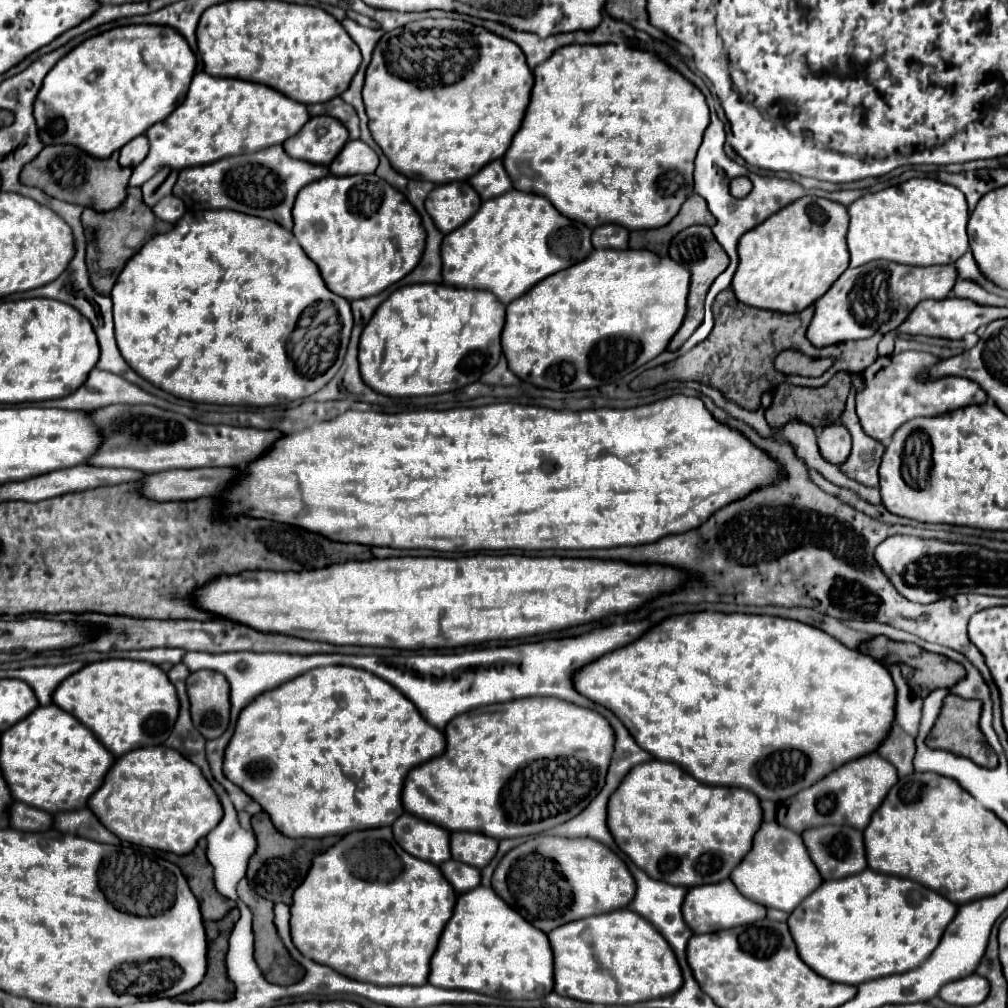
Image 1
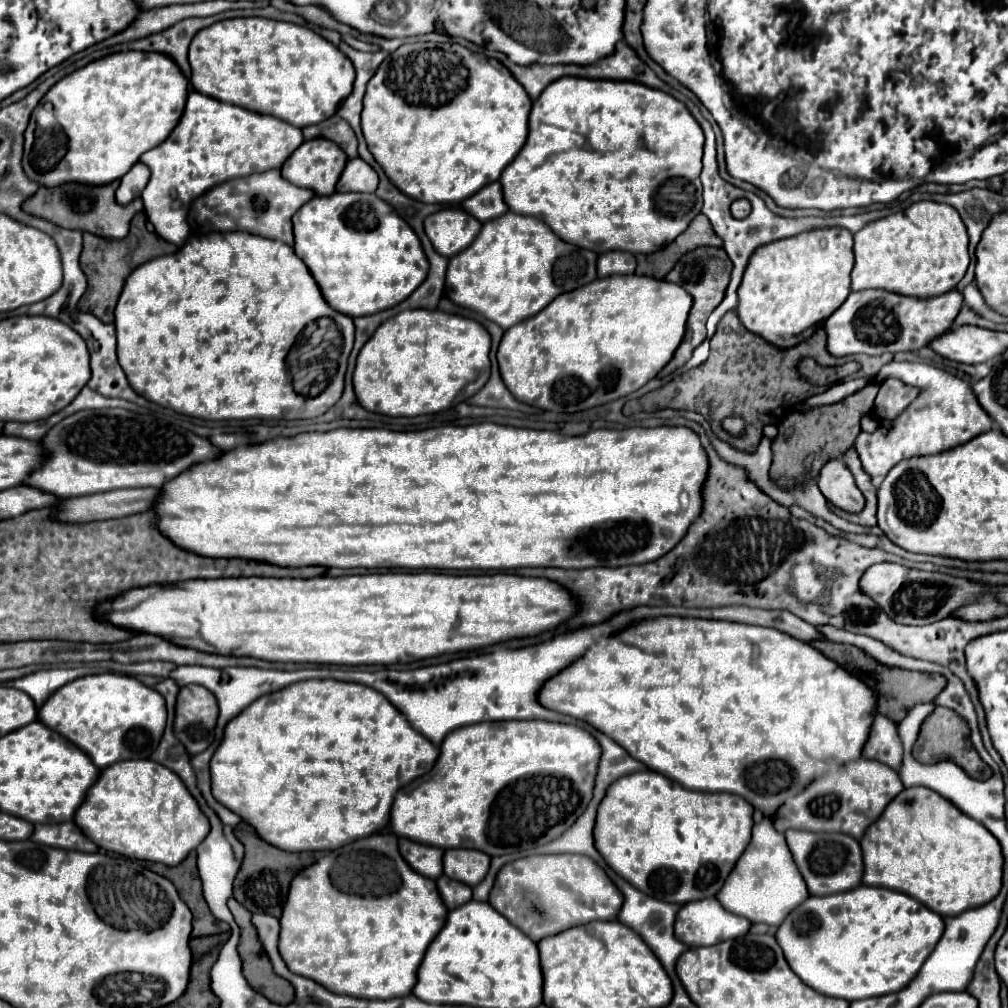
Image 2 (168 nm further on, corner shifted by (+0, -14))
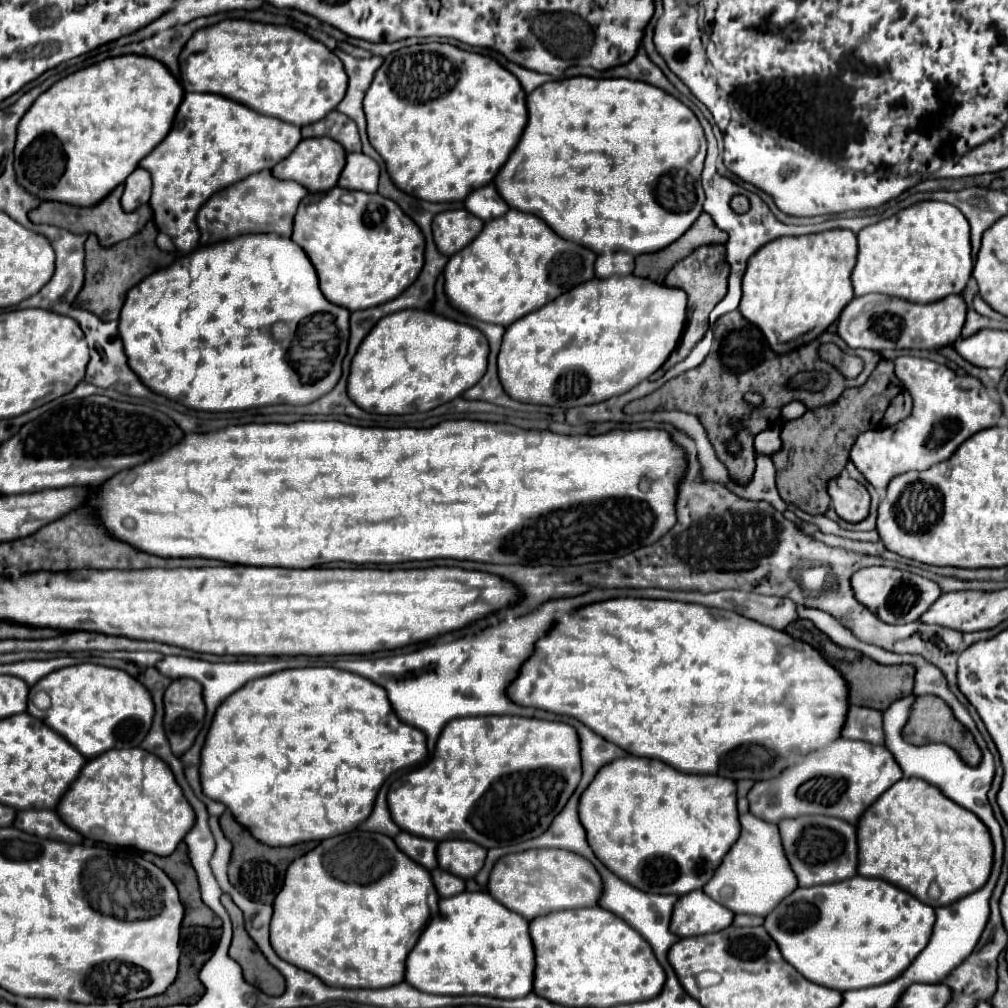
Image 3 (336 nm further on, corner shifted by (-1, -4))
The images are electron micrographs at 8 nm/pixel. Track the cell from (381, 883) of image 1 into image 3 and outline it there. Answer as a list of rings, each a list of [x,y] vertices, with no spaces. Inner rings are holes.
[[[352,830],[322,840],[314,850],[288,866],[284,886],[274,898],[270,942],[282,960],[322,978],[330,986],[386,988],[404,980],[406,956],[418,942],[428,920],[438,912],[438,900],[440,896],[434,890],[430,872],[402,854],[392,838]]]

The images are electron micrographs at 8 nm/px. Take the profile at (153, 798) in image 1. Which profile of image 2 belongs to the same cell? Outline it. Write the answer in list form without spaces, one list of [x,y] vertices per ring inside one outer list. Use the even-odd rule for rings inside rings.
[[[123,760],[101,770],[97,784],[93,784],[93,788],[87,792],[81,810],[75,812],[75,824],[85,832],[85,836],[89,836],[89,840],[107,852],[135,860],[161,862],[165,866],[181,864],[187,854],[195,850],[201,840],[205,840],[211,828],[207,816],[201,812],[191,792],[185,788],[185,784],[181,784],[181,778],[153,760]]]

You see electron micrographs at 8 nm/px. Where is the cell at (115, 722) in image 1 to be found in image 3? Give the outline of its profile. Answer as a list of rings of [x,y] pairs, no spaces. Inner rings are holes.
[[[76,664],[54,674],[46,674],[38,686],[30,688],[28,714],[42,718],[46,726],[62,734],[84,758],[96,758],[112,748],[134,748],[142,742],[150,730],[154,704],[150,692],[130,674],[116,668],[106,668],[98,664]],[[44,690],[50,696],[50,708],[38,710],[32,704],[32,696]]]

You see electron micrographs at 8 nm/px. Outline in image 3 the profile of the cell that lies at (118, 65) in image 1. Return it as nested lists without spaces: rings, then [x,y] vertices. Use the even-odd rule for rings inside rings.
[[[116,56],[58,80],[18,124],[16,180],[40,202],[94,206],[166,138],[184,98],[180,82],[152,58]]]

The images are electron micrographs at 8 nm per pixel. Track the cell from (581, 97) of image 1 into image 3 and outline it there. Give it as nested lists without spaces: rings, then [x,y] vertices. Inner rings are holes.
[[[574,76],[566,80],[552,80],[542,86],[538,86],[534,92],[526,96],[526,108],[528,108],[528,124],[524,128],[524,134],[510,154],[508,162],[502,166],[502,170],[494,178],[494,186],[498,186],[498,194],[502,194],[502,200],[514,208],[528,214],[534,214],[542,218],[554,232],[558,232],[560,238],[566,238],[570,242],[578,242],[596,254],[614,252],[614,250],[626,250],[634,256],[638,254],[650,254],[658,252],[670,242],[676,242],[702,214],[702,202],[704,202],[704,190],[700,184],[702,164],[706,158],[706,138],[702,132],[702,126],[694,112],[684,106],[674,96],[666,94],[664,90],[638,82],[638,80],[626,80],[626,78],[588,78],[588,76]]]

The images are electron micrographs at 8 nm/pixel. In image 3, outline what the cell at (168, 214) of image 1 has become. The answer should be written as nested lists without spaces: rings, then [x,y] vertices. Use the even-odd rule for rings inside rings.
[[[190,92],[184,94],[182,104],[178,106],[174,126],[168,132],[168,136],[140,162],[144,170],[152,176],[152,198],[150,206],[154,210],[154,222],[160,232],[168,234],[176,248],[182,254],[190,254],[198,248],[200,230],[196,226],[196,214],[200,206],[216,194],[216,190],[224,190],[224,186],[230,186],[234,182],[240,182],[242,178],[256,174],[258,170],[270,170],[274,168],[282,158],[286,158],[302,140],[300,128],[288,122],[282,122],[272,116],[264,116],[260,112],[254,112],[252,108],[238,104],[234,100],[222,98],[218,94],[198,94]]]

